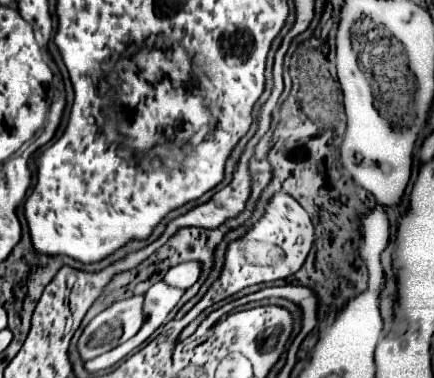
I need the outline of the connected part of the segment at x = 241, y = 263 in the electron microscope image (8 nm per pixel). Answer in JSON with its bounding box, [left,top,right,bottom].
[187,191,313,319]

